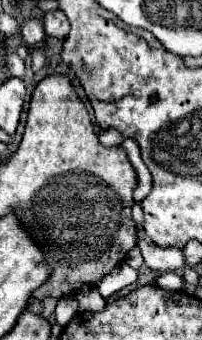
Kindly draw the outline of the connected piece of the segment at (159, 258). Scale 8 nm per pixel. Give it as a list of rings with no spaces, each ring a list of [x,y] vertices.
[[[138,229],[138,249],[144,257],[144,263],[158,271],[158,273],[166,273],[166,271],[178,271],[184,267],[184,255],[180,249],[160,249],[158,245],[152,245],[152,240],[144,233],[144,229]]]

